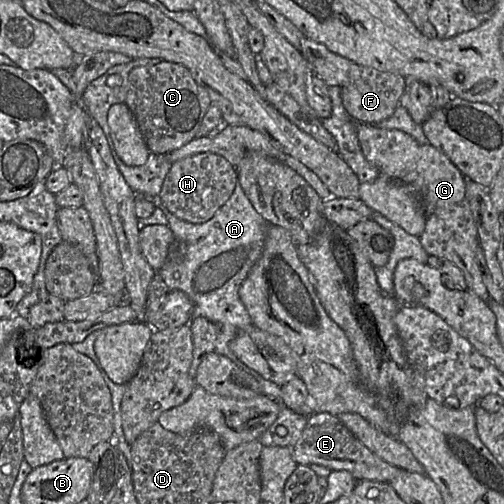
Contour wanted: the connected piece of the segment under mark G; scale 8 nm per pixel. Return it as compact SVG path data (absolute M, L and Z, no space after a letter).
M356 122L356 125L359 144L365 159L374 165L381 175L388 176L406 185L415 195L426 219L425 229L419 236L420 243L425 251L431 256L449 261L457 266L464 275L467 290L487 302L489 295L483 283L477 261L477 250L480 246L478 231L465 195L466 179L461 171L441 151L430 144L418 143L403 131L360 122Z

